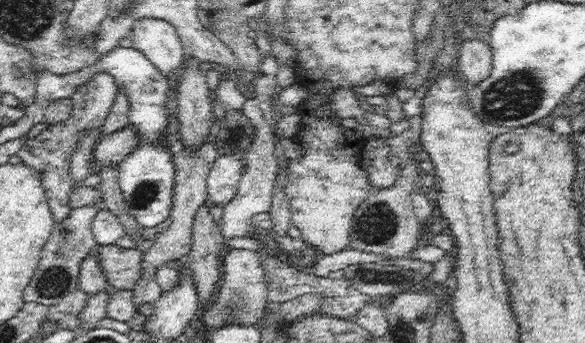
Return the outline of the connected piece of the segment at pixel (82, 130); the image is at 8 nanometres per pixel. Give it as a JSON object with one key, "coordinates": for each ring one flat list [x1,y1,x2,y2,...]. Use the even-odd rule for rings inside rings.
{"coordinates":[[106,72,97,73,90,81,87,81,73,93,71,116,53,126,49,125,33,139,27,139,22,145,22,149,17,153,24,164,29,165,39,173,54,222,65,220,71,210,69,195,76,182,72,180,68,169,70,169,71,157,77,143,88,130,101,127,104,119,108,117,114,106,116,93,118,93,118,83,115,78]]}

